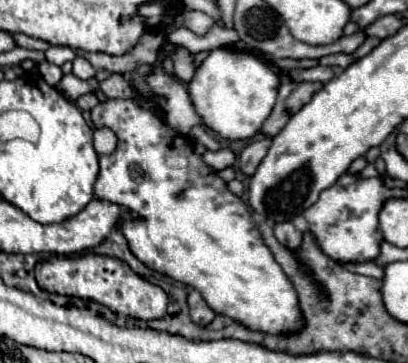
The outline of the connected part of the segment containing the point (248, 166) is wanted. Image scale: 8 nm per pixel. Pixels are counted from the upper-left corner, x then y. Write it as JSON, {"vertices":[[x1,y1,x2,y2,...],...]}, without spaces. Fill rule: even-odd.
{"vertices":[[258,137,254,143,250,143,242,153,240,153,240,169,246,175,252,175,262,161,262,157,268,153,268,147,272,145,272,137]]}

